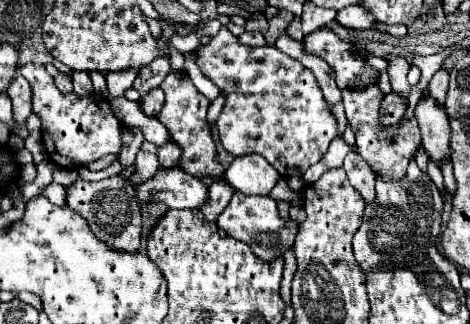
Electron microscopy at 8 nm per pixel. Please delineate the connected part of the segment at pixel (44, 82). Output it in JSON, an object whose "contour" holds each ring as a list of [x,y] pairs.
{"contour":[[[28,62],[20,66],[20,74],[30,82],[32,110],[42,118],[42,140],[52,162],[62,168],[76,168],[78,164],[90,164],[108,154],[118,154],[122,148],[122,124],[114,116],[106,98],[98,94],[88,98],[80,98],[76,94],[62,96],[44,64]]]}

